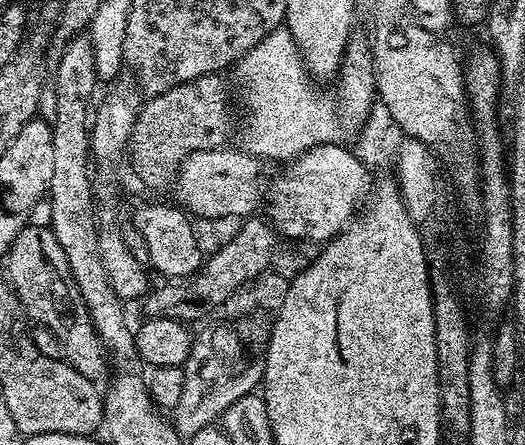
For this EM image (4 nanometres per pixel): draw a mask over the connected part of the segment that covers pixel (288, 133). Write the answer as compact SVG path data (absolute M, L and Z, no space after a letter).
M281 28L273 30L249 54L245 54L237 65L239 71L239 92L243 95L243 104L247 107L247 121L243 124L242 151L258 156L260 161L283 160L290 162L305 154L311 148L332 143L340 135L335 109L330 103L318 100L311 93L313 81L307 74L307 67L299 53L299 47L293 42L293 34Z

